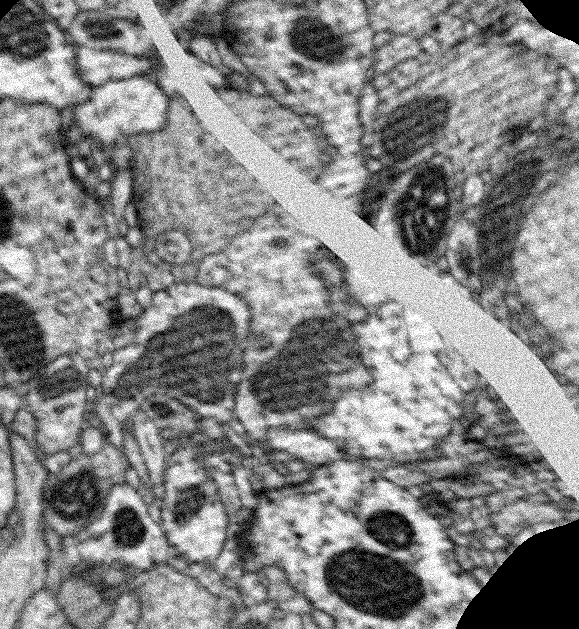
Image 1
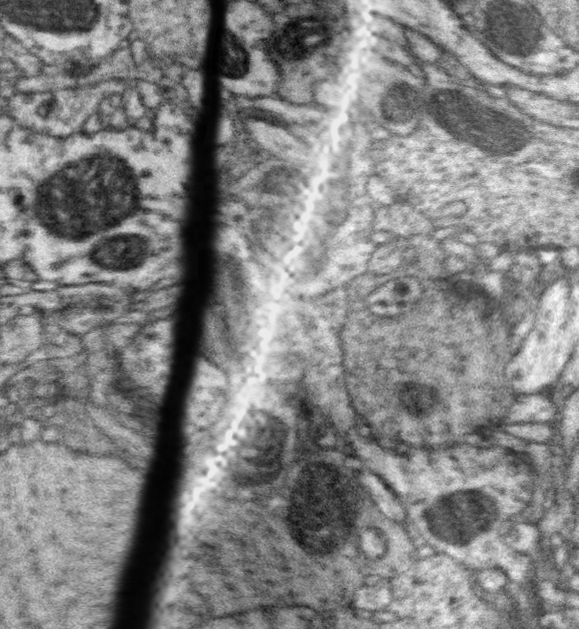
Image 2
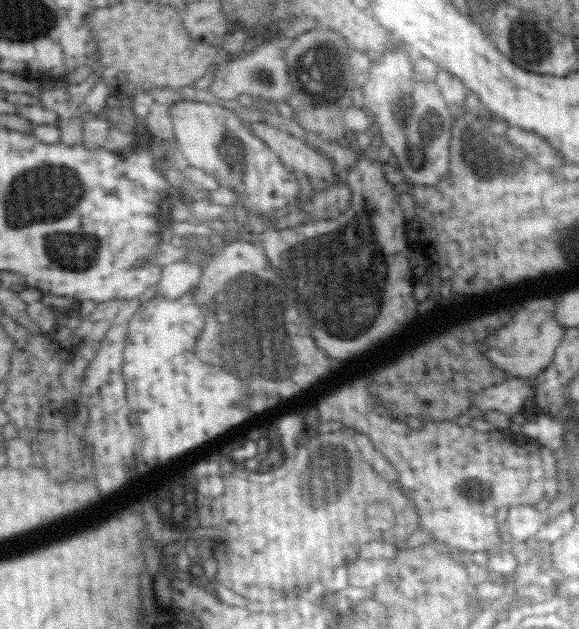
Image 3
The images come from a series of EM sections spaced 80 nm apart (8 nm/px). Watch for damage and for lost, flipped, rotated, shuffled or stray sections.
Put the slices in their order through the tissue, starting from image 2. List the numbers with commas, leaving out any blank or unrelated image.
2, 1, 3

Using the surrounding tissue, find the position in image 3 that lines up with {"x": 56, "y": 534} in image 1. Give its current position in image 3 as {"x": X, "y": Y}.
{"x": 315, "y": 25}

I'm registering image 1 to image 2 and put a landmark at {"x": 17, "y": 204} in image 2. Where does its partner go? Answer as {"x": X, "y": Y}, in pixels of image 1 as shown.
{"x": 424, "y": 616}

